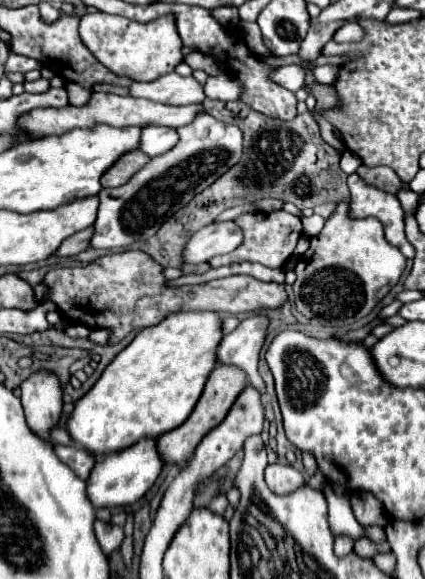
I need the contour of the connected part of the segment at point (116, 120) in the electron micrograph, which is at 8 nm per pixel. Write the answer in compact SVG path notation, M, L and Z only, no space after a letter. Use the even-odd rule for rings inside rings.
M93 93L93 97L89 99L89 103L85 107L67 105L63 109L33 109L25 117L21 117L19 123L29 139L39 139L39 137L47 137L47 135L61 135L61 133L77 129L77 127L93 127L97 123L105 123L111 127L167 125L167 127L177 129L181 125L189 125L193 121L193 117L197 117L197 113L201 113L201 111L203 111L203 105L171 107L171 105L163 105L163 103L155 103L155 101L147 101L147 99L133 99L131 95L121 97L121 95L113 95L113 93Z

